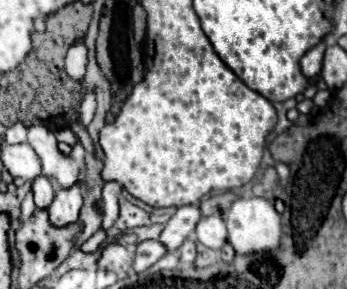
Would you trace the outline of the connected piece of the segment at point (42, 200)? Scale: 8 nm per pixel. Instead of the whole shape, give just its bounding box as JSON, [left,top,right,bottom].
[32,175,54,209]

